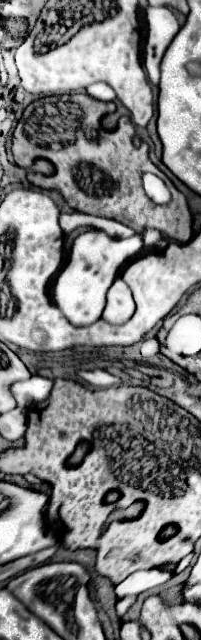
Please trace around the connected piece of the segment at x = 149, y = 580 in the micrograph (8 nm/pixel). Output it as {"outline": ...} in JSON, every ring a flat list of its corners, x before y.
{"outline":[[146,569,146,571,136,571,130,577,126,577,122,583,118,583,114,587,114,593,118,599,126,597,126,595,140,595,142,591,148,591,152,587,158,587,162,583,166,583,172,577,172,573,164,573,160,569]]}

